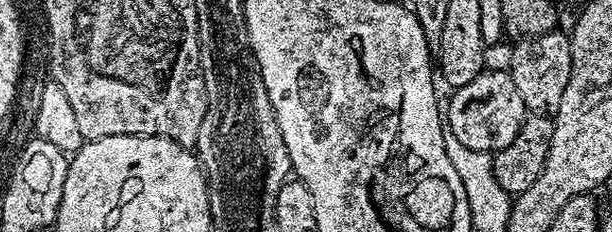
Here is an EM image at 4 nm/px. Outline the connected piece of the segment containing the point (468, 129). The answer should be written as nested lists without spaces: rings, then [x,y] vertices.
[[[483,70],[468,82],[468,86],[460,86],[449,93],[450,105],[447,108],[445,105],[444,120],[452,134],[456,134],[456,142],[468,146],[473,152],[493,154],[508,147],[516,134],[520,134],[528,111],[509,71],[490,71]]]

